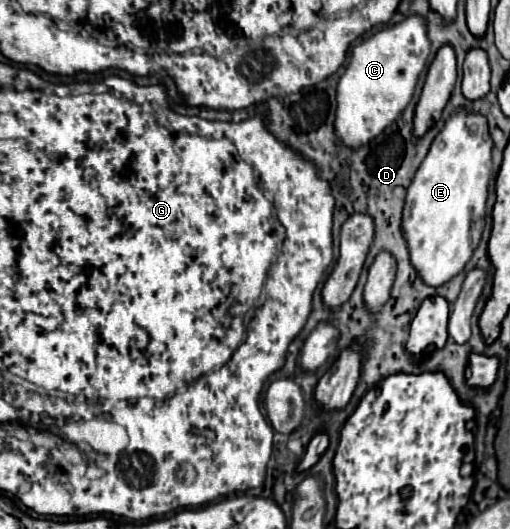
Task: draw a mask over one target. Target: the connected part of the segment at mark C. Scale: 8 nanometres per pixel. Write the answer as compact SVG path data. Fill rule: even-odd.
M406 17L394 27L386 27L360 45L352 49L352 59L344 71L344 75L338 81L338 93L336 93L336 121L334 121L334 133L340 145L348 145L348 149L360 149L360 145L370 145L372 139L376 139L396 117L402 115L406 105L412 99L416 81L420 71L426 65L426 59L430 55L430 41L426 35L424 19L422 17Z

